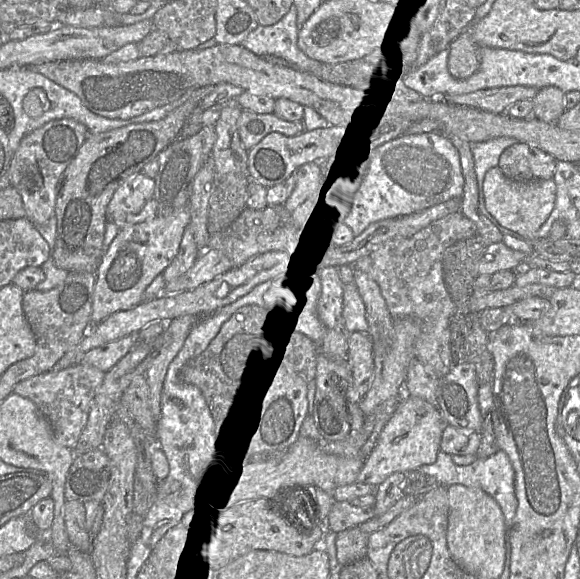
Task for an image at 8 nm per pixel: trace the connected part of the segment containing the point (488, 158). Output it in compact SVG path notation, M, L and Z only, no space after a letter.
M498 137L472 144L474 172L480 192L481 188L483 188L483 180L487 171L493 167L497 167L502 152L517 142L515 138Z

